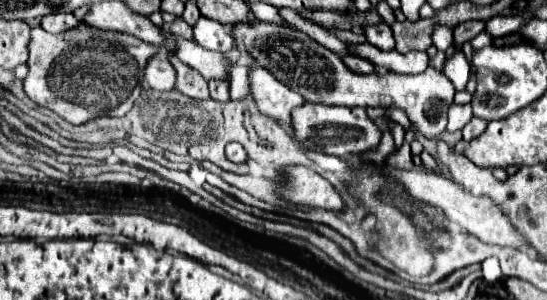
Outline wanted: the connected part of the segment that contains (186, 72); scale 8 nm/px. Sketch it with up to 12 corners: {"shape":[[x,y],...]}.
{"shape":[[169,56],[177,72],[177,90],[185,96],[209,98],[207,82],[197,70]]}

